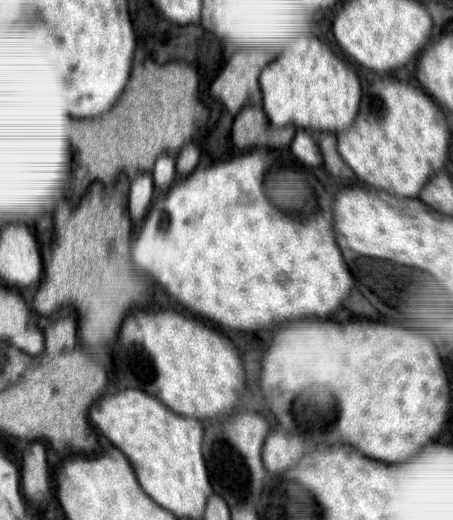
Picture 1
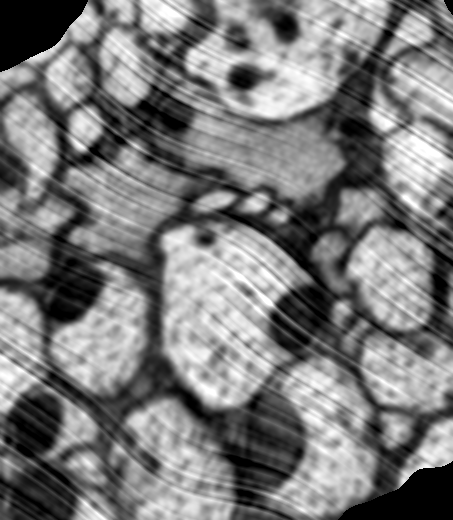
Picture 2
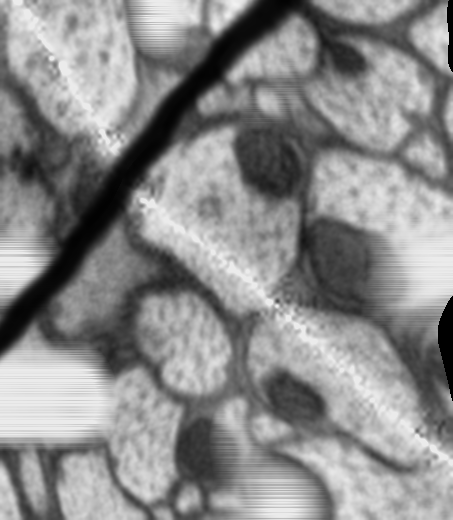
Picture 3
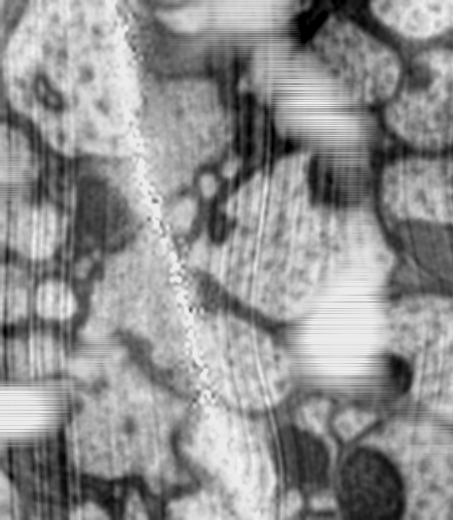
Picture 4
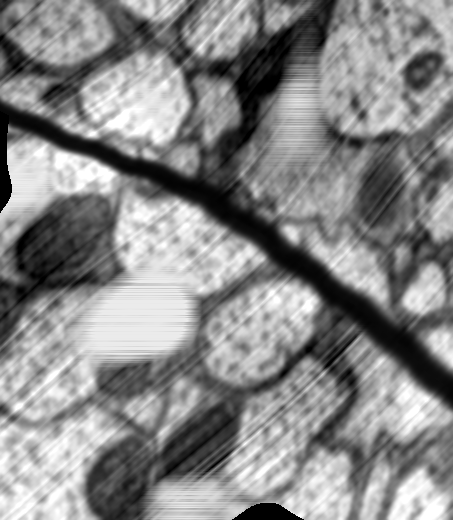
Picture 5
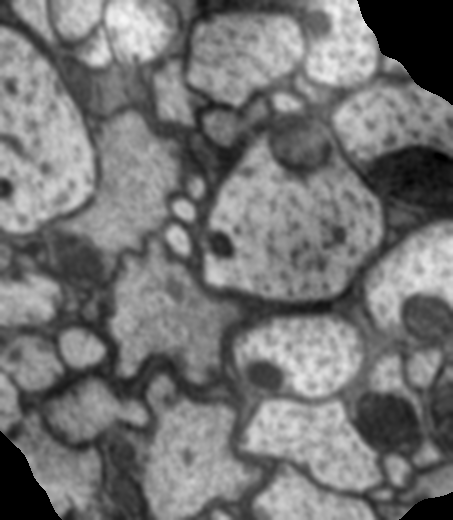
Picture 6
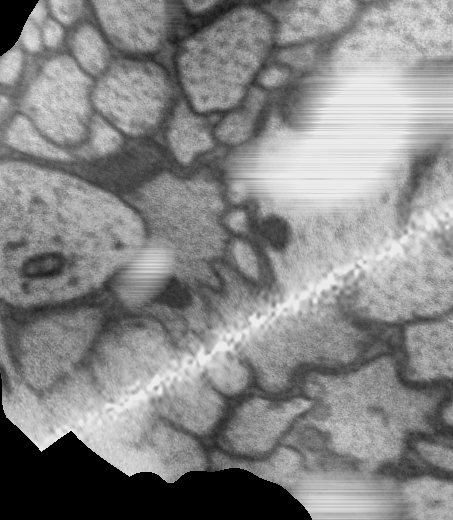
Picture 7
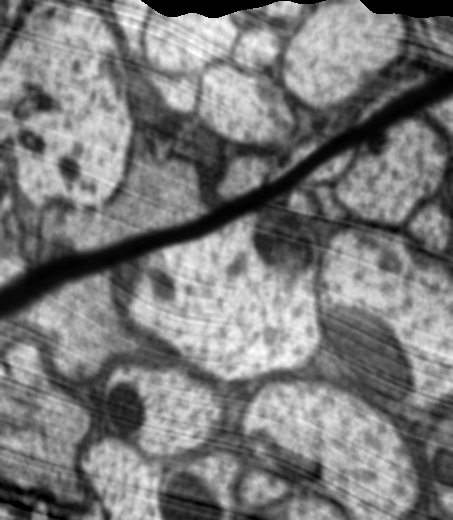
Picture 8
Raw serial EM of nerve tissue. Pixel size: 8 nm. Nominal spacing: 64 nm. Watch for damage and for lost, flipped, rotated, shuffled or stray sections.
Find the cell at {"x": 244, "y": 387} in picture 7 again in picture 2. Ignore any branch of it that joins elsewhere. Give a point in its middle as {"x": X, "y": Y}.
{"x": 85, "y": 129}

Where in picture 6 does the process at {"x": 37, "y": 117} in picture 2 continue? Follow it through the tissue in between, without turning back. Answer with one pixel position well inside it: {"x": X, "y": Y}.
{"x": 83, "y": 413}

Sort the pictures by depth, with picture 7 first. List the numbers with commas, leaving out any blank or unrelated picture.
7, 5, 3, 4, 6, 1, 8, 2

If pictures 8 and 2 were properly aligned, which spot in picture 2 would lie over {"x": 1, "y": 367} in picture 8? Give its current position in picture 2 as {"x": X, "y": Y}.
{"x": 36, "y": 201}

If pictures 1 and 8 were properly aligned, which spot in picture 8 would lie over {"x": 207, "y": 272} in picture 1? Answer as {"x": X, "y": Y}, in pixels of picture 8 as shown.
{"x": 216, "y": 338}

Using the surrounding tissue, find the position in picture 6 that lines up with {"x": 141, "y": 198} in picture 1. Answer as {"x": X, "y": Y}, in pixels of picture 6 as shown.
{"x": 178, "y": 238}

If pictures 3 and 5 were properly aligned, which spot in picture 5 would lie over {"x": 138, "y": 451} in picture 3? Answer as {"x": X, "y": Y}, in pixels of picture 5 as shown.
{"x": 278, "y": 440}

